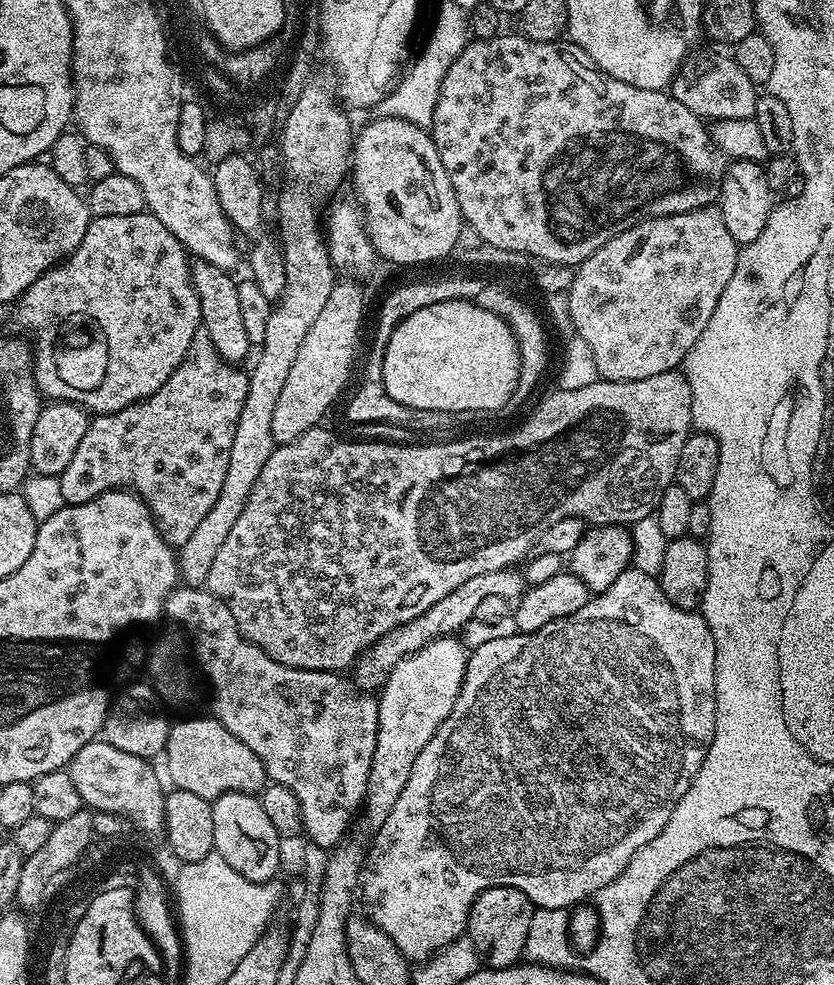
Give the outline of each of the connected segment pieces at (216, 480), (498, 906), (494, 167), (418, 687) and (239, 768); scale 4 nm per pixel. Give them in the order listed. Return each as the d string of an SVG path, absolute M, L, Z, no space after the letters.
M201 327L194 334L194 342L190 342L190 350L186 350L186 358L182 358L178 370L166 378L162 390L117 412L97 415L89 423L82 442L78 442L78 450L74 450L74 458L70 458L70 466L66 466L58 478L65 505L90 502L103 492L134 492L150 510L167 544L185 544L222 491L226 465L230 462L230 446L234 442L234 426L238 426L238 414L242 414L242 405L246 403L247 389L248 372L226 363L218 350L214 350L210 334Z
M498 886L478 894L468 915L466 929L473 952L490 968L510 968L521 963L526 938L530 934L533 911L533 904L517 888Z
M501 34L489 40L469 40L462 54L454 58L454 66L446 70L430 129L438 158L442 158L442 170L446 170L450 186L454 186L454 198L458 198L463 223L474 226L484 243L498 246L504 251L517 252L524 258L533 256L536 262L579 266L583 260L590 258L590 254L594 254L594 250L606 246L610 238L622 234L638 222L706 208L719 201L720 180L724 177L726 157L712 140L705 121L686 110L686 106L682 106L682 102L678 102L671 91L642 90L638 86L618 82L618 78L610 78L610 74L597 68L594 58L573 44L571 39L534 42L522 34L515 35Z
M439 636L422 650L402 657L393 666L388 680L378 692L378 742L374 742L370 782L366 786L362 811L354 824L355 831L374 834L382 822L386 822L394 802L398 802L398 794L402 794L410 779L410 770L414 770L418 754L422 754L426 742L434 738L450 710L454 710L454 702L458 702L469 655L463 639Z
M203 714L193 717L193 720L180 720L177 724L175 721L168 729L166 757L168 756L168 776L172 779L171 787L190 790L190 794L198 794L198 798L211 801L227 792L259 793L266 783L266 777L258 754L254 754L254 750L250 750L246 742L238 742L238 738L234 738L234 734L226 730L226 726L222 726L212 717Z

